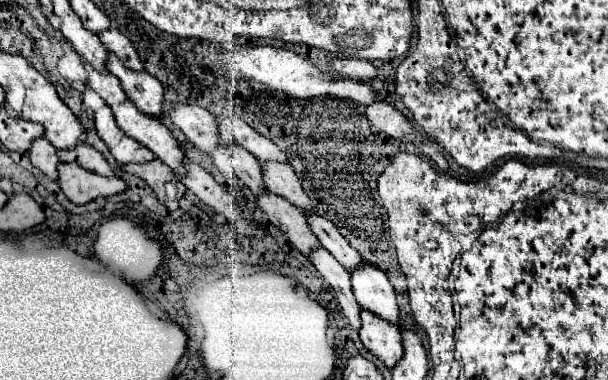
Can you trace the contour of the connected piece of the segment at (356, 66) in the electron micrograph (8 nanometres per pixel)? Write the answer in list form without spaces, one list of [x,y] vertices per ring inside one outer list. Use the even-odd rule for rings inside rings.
[[[339,58],[333,60],[331,66],[345,78],[355,78],[355,80],[373,80],[377,76],[377,70],[371,62],[367,60],[359,60],[359,58]]]

